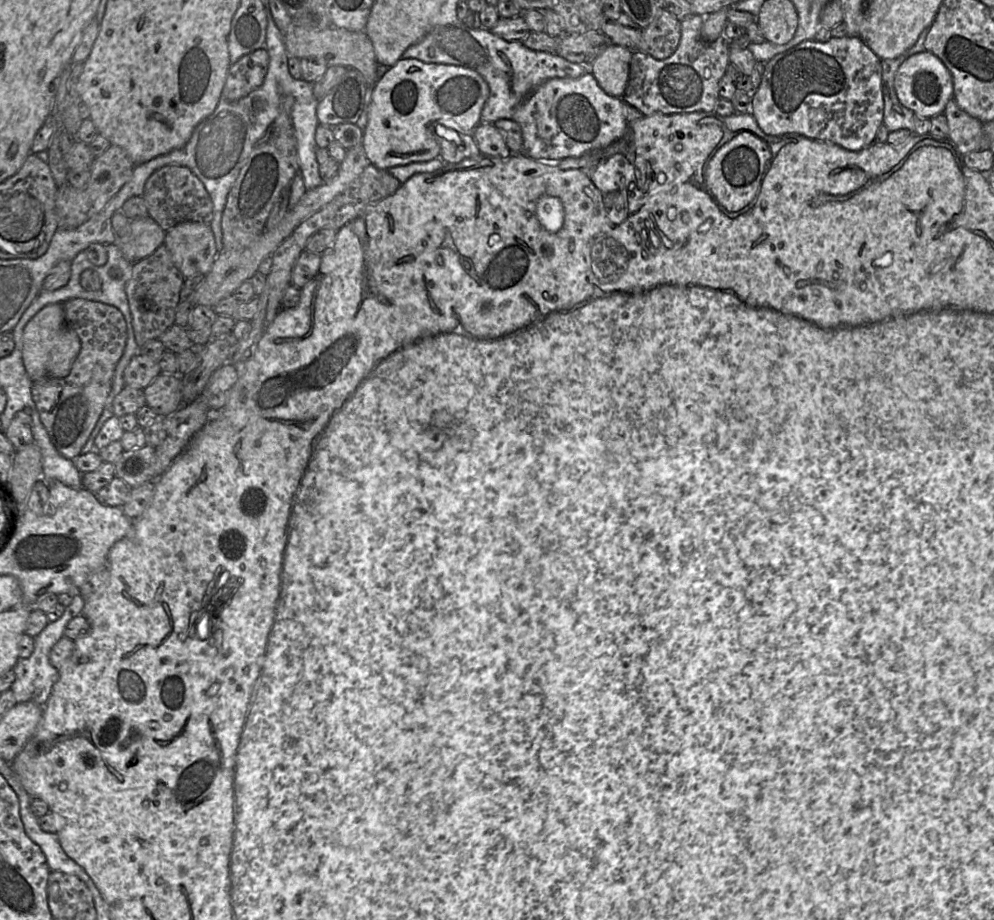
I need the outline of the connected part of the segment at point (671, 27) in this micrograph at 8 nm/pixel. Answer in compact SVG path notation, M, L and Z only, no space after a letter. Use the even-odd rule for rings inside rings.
M663 8L657 17L642 30L638 50L663 60L677 49L681 37L681 21Z

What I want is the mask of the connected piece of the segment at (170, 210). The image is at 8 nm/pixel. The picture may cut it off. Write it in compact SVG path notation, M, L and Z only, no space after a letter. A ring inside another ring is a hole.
M166 165L147 179L142 196L150 216L165 232L186 221L210 224L213 202L203 183L188 167Z

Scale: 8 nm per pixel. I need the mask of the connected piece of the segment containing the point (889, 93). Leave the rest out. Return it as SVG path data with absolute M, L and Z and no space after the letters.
M905 53L883 64L882 95L883 117L882 123L891 131L907 129L913 133L914 112L901 104L894 88L894 77L900 65L910 56Z

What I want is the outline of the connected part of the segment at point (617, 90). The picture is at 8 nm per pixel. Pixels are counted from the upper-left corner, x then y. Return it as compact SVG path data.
M610 45L587 68L598 85L613 97L621 98L628 84L633 51L619 45Z

